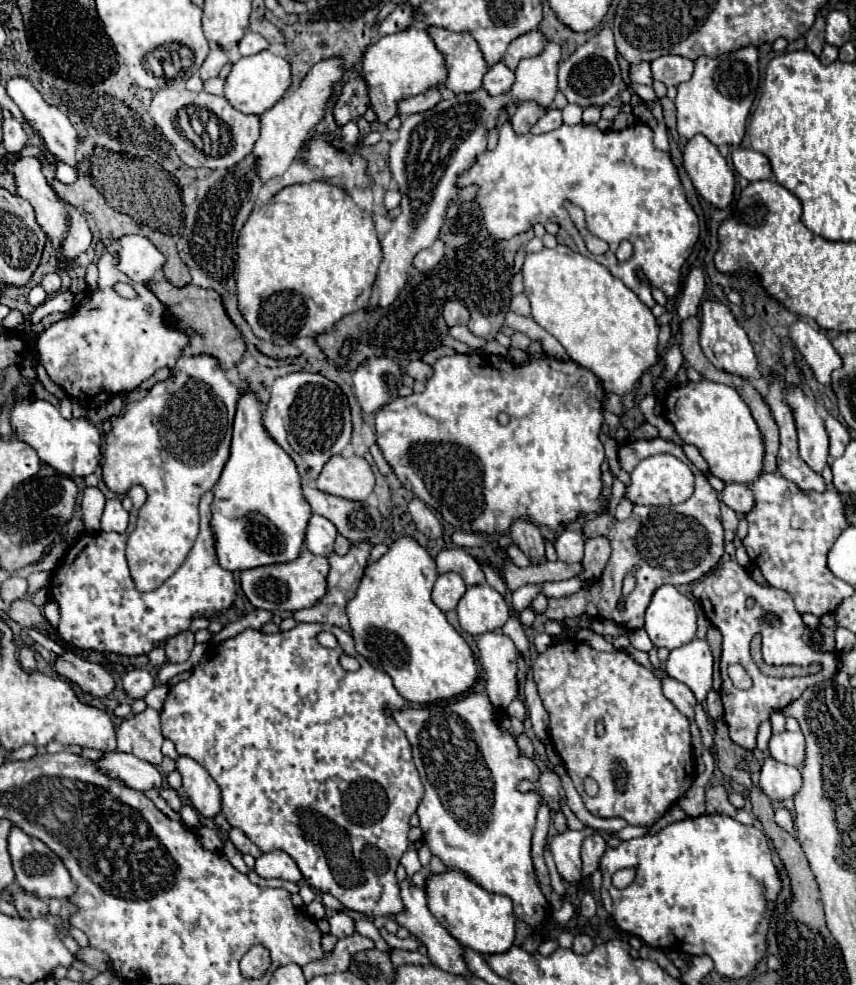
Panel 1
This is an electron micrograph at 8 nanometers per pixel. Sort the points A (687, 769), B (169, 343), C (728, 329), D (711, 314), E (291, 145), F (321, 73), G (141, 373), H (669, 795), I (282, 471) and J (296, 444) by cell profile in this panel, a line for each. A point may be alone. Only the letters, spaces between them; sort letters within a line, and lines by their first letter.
A H
B G
C D
E F
I
J

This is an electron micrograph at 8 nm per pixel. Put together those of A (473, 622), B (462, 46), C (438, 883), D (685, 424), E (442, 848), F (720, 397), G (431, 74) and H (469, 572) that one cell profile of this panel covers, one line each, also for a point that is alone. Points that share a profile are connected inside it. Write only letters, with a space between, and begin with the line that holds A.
A
B
C
D F
E
G
H

